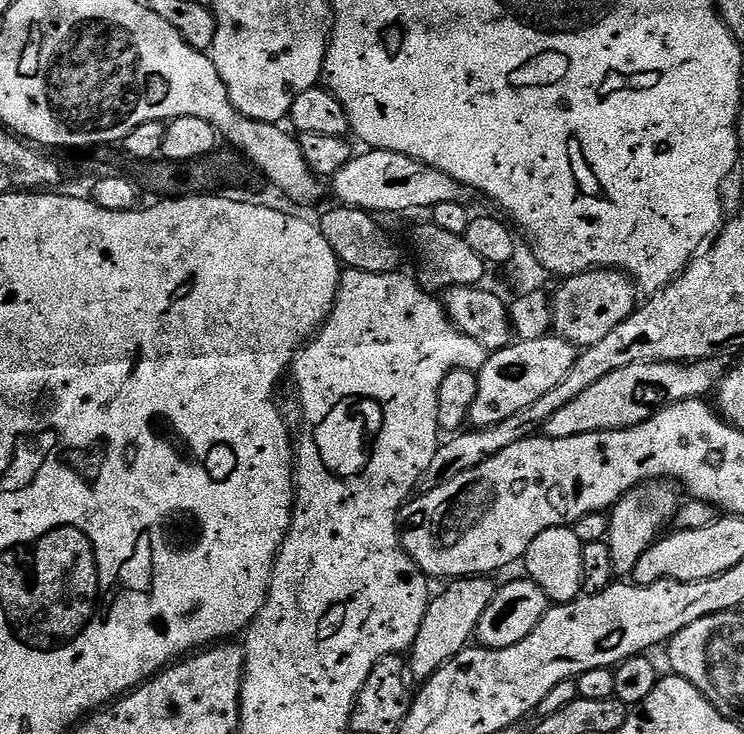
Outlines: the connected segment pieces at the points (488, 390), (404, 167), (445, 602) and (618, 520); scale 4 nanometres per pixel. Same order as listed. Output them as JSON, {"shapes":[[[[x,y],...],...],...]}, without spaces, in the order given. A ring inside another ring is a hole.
{"shapes":[[[[555,334],[533,340],[517,339],[507,348],[491,353],[476,377],[478,395],[468,415],[471,427],[489,428],[506,422],[506,418],[526,410],[526,406],[534,406],[538,398],[543,398],[557,382],[562,382],[566,370],[574,366],[577,355],[575,344]]],[[[377,148],[364,150],[361,156],[360,153],[353,155],[352,161],[331,177],[330,184],[343,207],[360,208],[373,214],[416,212],[419,208],[431,210],[442,202],[464,204],[467,196],[470,196],[469,189],[450,178],[450,174],[442,174],[442,170],[406,154]]],[[[486,576],[453,580],[441,596],[433,595],[429,599],[426,618],[422,618],[422,626],[406,653],[406,672],[413,681],[427,682],[440,667],[450,663],[463,648],[473,643],[478,622],[496,596],[497,585],[492,582]]],[[[650,480],[646,484],[630,489],[618,503],[612,505],[606,543],[612,555],[617,577],[631,577],[634,566],[642,558],[642,554],[656,543],[658,537],[665,531],[664,524],[675,517],[681,503],[682,496],[675,483],[667,480]]]]}

